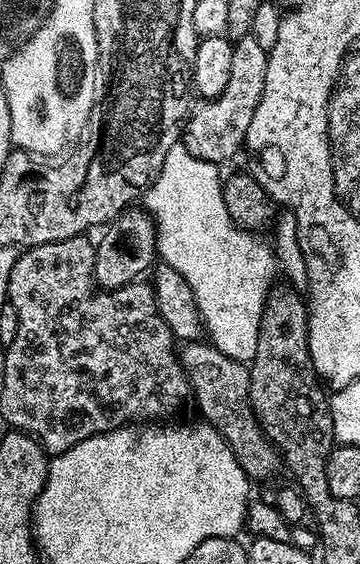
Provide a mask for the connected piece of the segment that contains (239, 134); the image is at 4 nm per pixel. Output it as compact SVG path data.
M251 34L234 40L233 62L229 68L229 82L216 99L209 99L199 104L190 112L181 131L181 143L193 153L193 157L205 159L216 165L223 165L240 150L244 150L249 121L257 113L261 93L265 93L265 69L267 68L268 51L261 49L257 37Z

